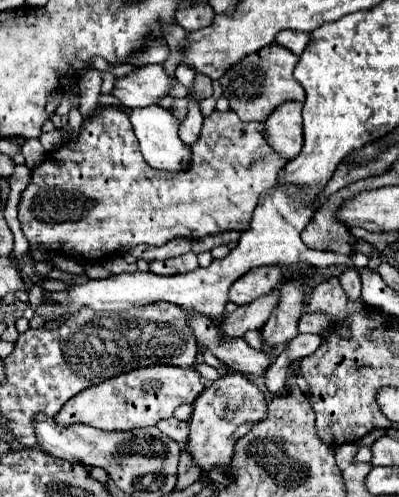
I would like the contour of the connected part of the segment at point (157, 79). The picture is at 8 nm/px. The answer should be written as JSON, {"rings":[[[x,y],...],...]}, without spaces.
{"rings":[[[144,65],[136,73],[116,79],[112,95],[130,109],[148,107],[168,97],[174,83],[176,77],[170,77],[162,65]]]}

